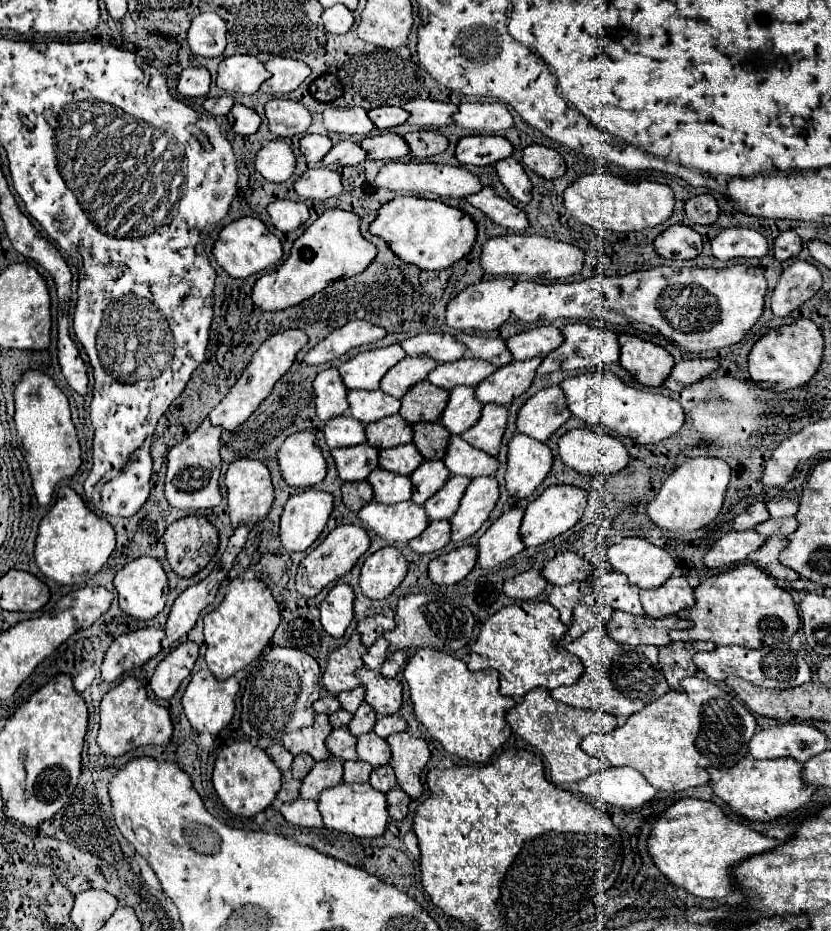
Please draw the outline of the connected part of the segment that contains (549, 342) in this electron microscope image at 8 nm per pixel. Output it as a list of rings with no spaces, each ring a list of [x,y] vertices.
[[[536,327],[532,331],[514,335],[506,341],[508,351],[516,361],[526,361],[534,357],[546,357],[562,343],[562,333],[556,327]]]

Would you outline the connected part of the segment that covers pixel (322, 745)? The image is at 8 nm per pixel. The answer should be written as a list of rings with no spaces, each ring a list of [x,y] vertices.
[[[320,713],[316,715],[312,727],[304,727],[304,729],[286,733],[282,739],[282,745],[292,755],[310,753],[314,761],[324,761],[330,757],[330,751],[326,747],[326,737],[330,735],[330,731],[332,731],[332,725],[328,721],[328,715]]]

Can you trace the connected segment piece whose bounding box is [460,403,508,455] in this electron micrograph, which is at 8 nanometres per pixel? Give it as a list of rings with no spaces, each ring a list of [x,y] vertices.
[[[486,403],[482,407],[482,415],[474,427],[464,431],[460,437],[470,443],[472,447],[488,453],[488,455],[498,455],[500,441],[506,429],[506,419],[508,419],[508,409],[504,405],[496,403]]]

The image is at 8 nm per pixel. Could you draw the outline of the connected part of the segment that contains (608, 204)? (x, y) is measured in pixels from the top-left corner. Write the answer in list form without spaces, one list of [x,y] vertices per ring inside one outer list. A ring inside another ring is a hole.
[[[590,173],[578,177],[564,191],[564,207],[584,225],[608,231],[642,231],[664,223],[674,211],[674,191],[654,181],[624,183],[612,173]]]

